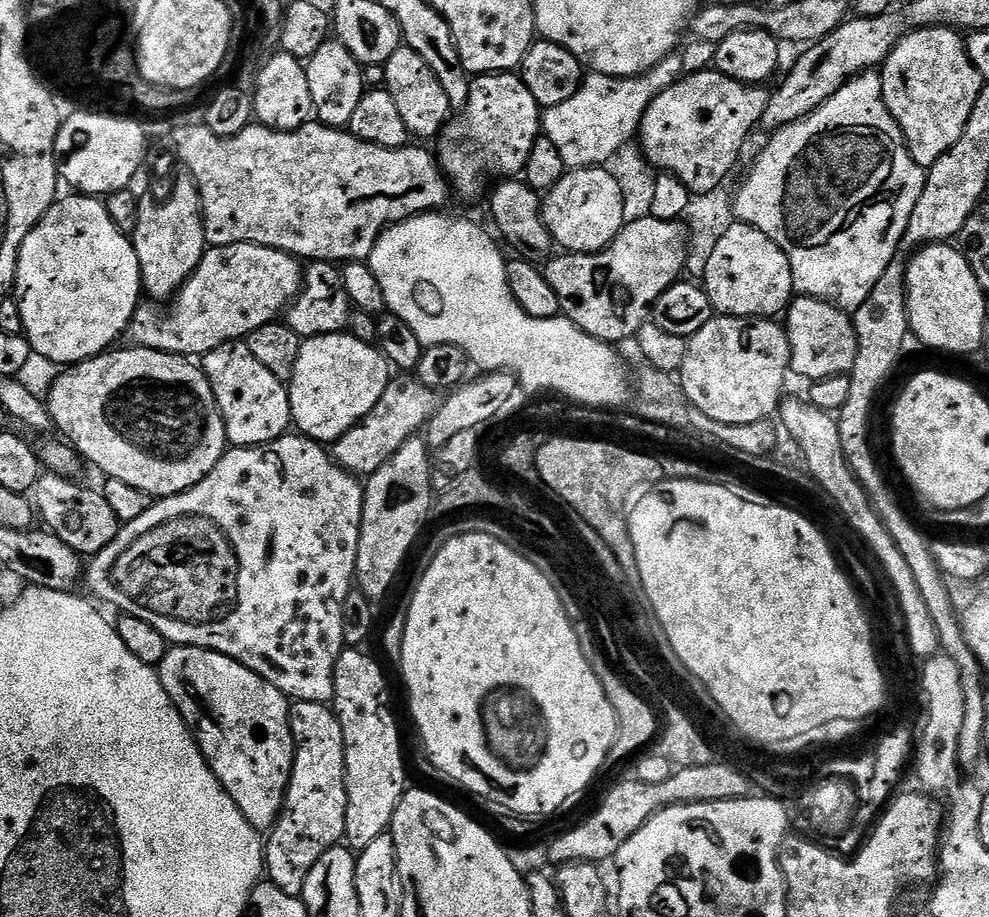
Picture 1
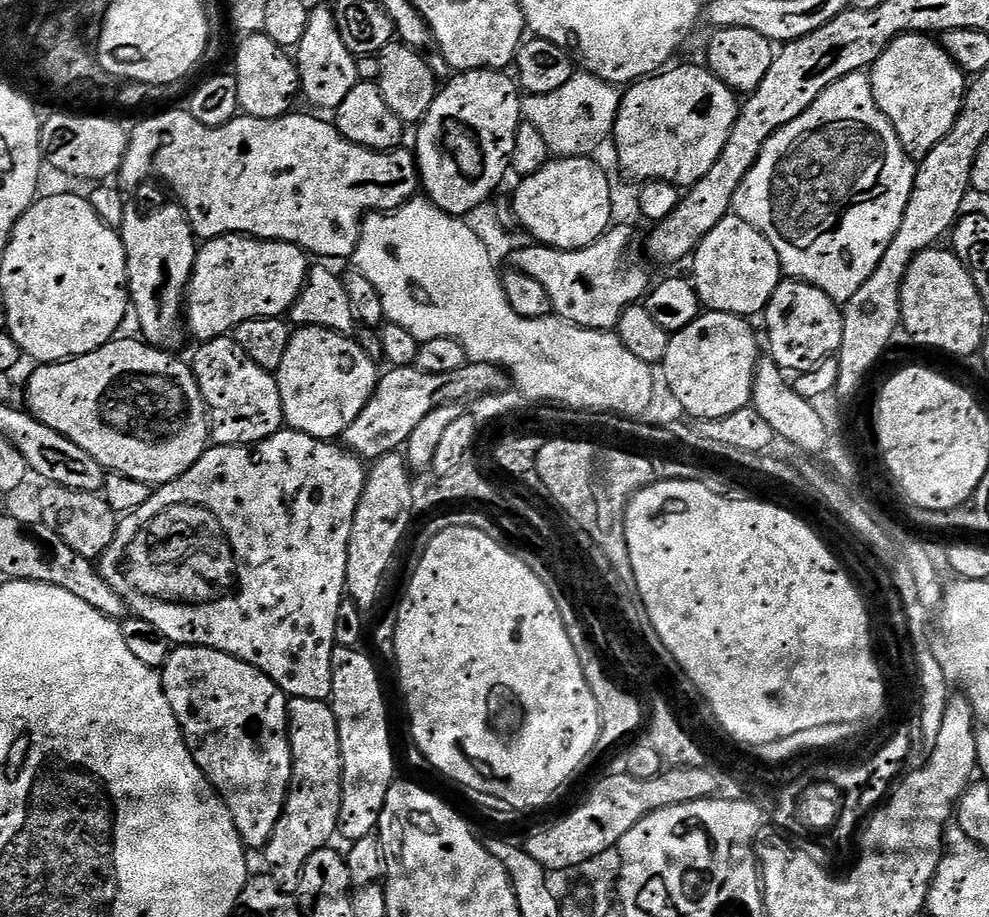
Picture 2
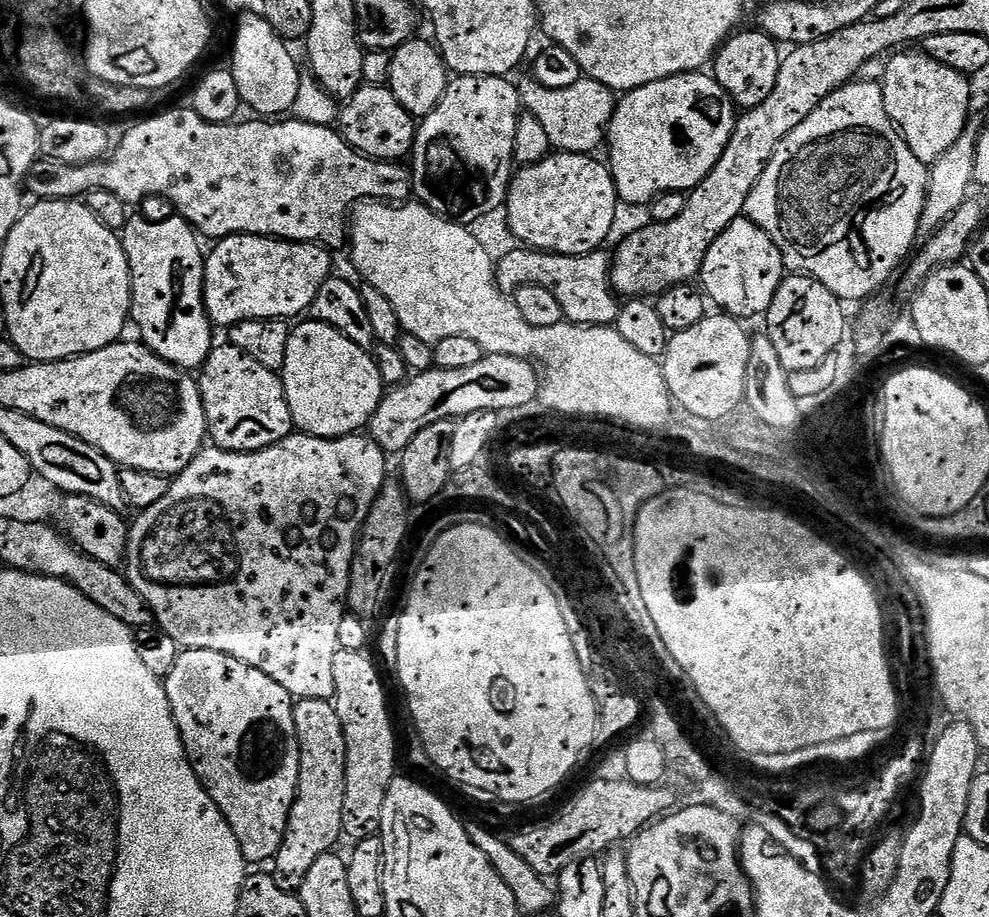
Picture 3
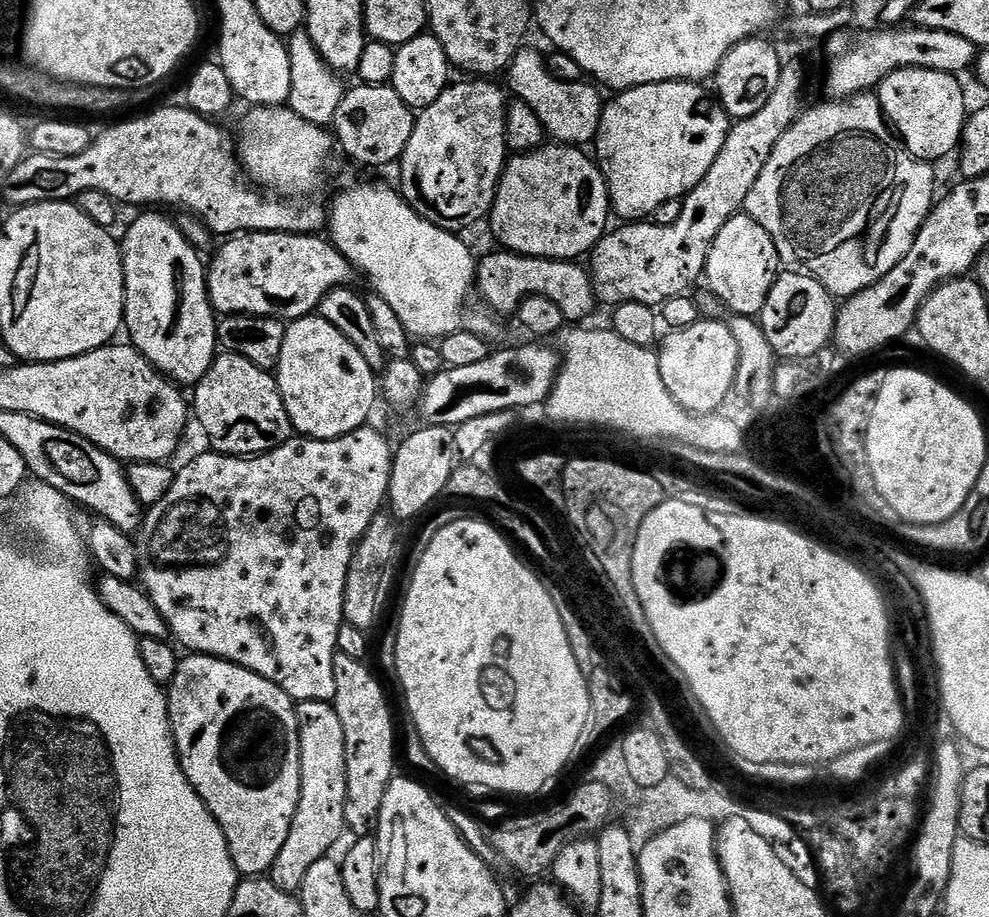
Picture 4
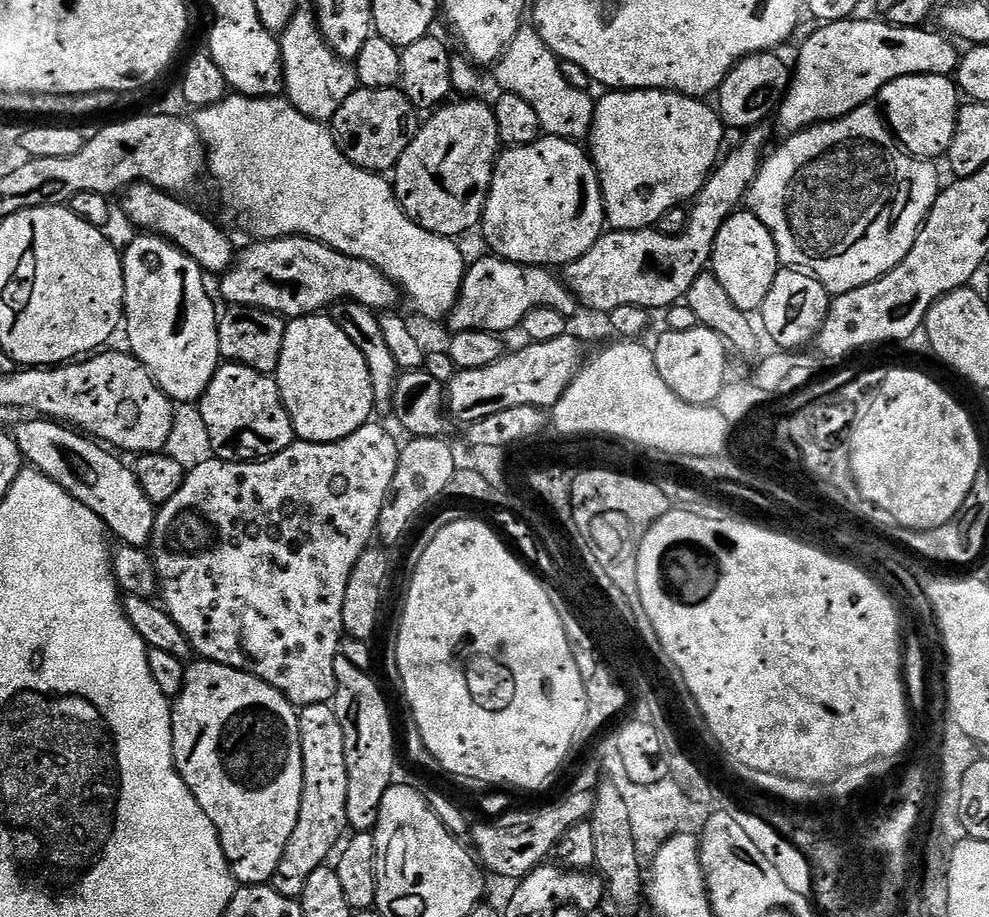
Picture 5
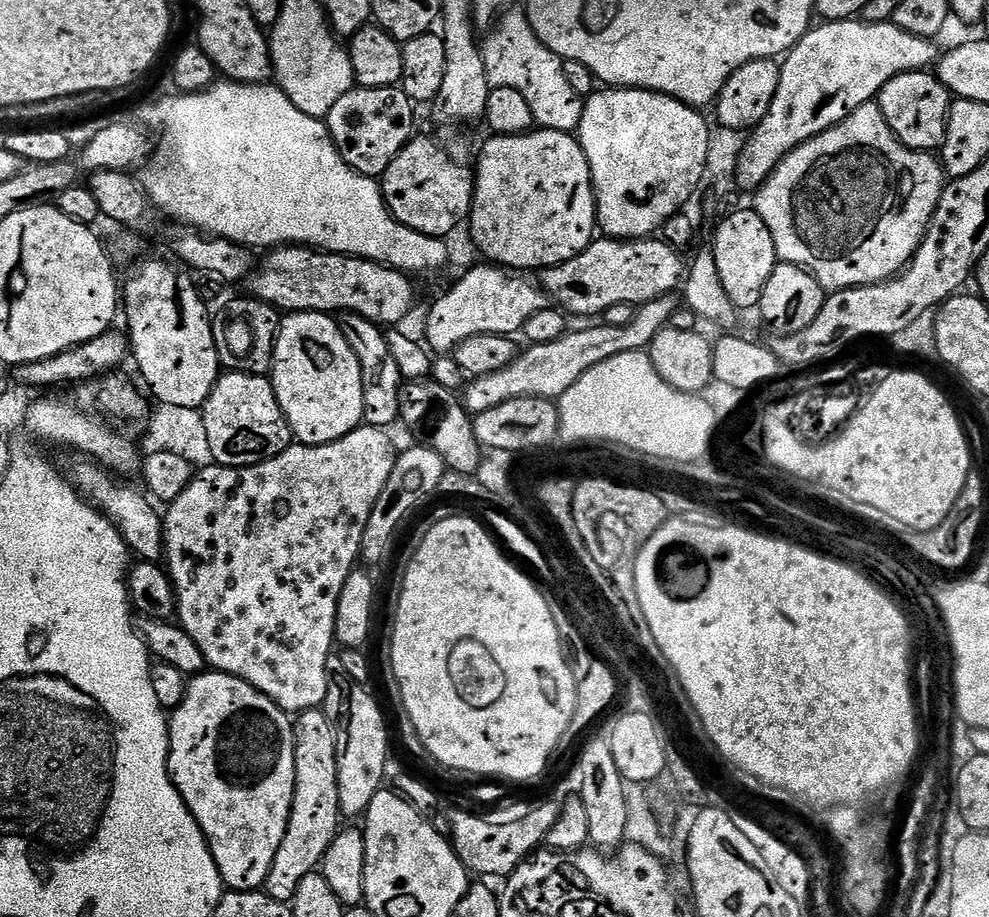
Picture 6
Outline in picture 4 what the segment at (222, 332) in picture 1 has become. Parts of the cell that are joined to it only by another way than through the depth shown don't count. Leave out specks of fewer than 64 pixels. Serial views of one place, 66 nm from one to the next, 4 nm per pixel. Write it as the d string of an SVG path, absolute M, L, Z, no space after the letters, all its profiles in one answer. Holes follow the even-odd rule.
M245 232L225 239L207 265L208 298L224 316L275 316L291 322L311 316L330 290L353 283L350 261L331 239L303 232Z

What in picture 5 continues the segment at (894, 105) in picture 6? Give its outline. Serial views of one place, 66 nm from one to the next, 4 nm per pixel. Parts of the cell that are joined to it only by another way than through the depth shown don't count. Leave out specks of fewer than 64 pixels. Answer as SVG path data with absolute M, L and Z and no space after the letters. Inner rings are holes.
M903 76L881 90L878 104L892 135L908 155L929 162L935 161L935 156L947 157L956 129L956 116L962 107L962 96L955 79L947 76Z

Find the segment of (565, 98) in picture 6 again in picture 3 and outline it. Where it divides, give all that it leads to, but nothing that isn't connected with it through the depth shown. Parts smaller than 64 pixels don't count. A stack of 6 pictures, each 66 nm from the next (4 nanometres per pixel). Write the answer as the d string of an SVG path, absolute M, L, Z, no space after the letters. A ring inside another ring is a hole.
M525 78L519 81L518 87L521 105L542 122L553 149L592 154L599 144L601 147L605 143L608 124L612 121L612 111L616 109L618 100L612 89L602 86L602 82L582 78L574 82L574 86L550 90L534 79Z

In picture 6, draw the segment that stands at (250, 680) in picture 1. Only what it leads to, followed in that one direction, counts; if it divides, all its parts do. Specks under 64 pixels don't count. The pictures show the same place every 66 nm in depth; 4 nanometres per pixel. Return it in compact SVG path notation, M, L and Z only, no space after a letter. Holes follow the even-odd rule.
M205 670L199 676L189 679L186 698L171 713L168 725L168 770L172 773L176 788L188 804L188 809L194 814L198 826L204 831L204 837L208 839L208 847L212 850L212 857L216 859L216 865L225 885L234 892L254 892L263 889L268 883L268 875L274 866L278 846L282 846L282 838L286 838L296 793L296 729L293 717L281 710L274 700L259 692L250 682L232 676L228 672Z

